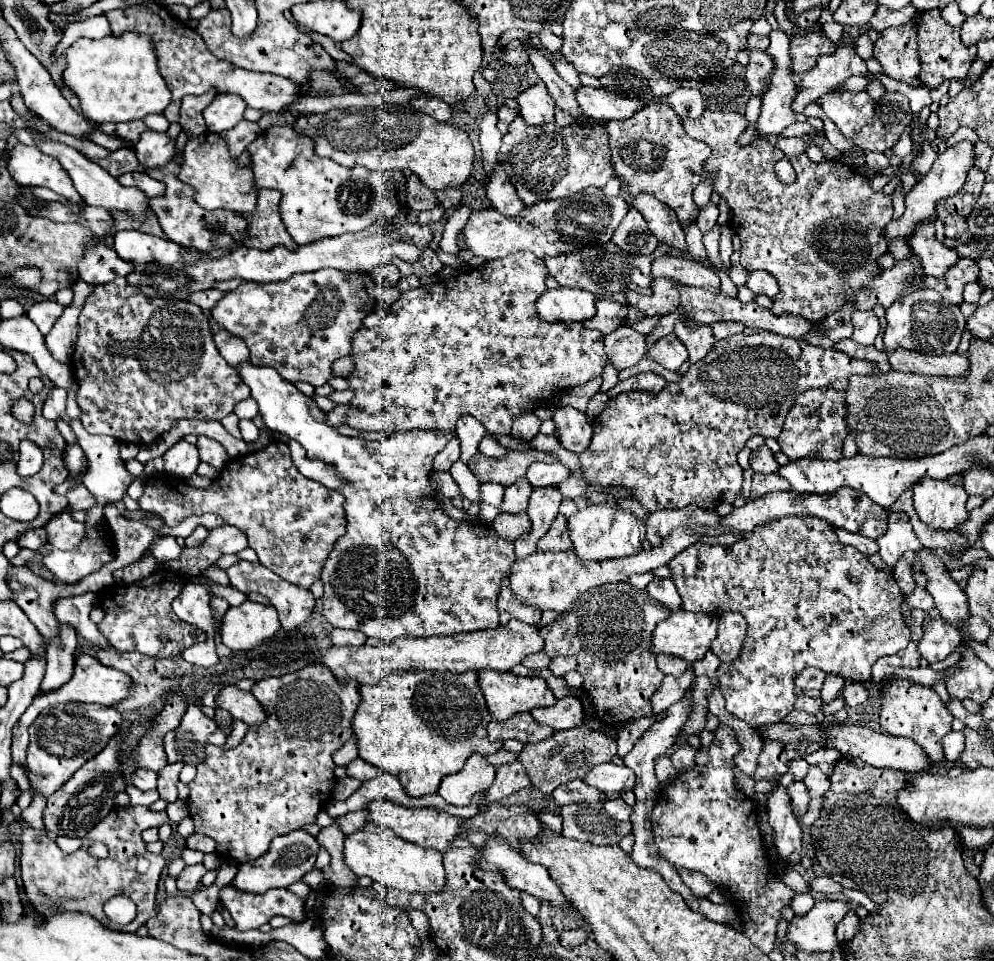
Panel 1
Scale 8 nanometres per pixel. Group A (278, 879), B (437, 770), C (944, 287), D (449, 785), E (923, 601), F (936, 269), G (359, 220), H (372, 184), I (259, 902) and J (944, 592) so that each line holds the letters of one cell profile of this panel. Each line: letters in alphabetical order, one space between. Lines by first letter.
A
B
C
D
E
F
G H
I
J

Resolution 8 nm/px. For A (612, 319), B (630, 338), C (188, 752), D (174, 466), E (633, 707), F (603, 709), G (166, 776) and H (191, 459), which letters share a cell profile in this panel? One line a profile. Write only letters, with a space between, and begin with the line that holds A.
A
B
C
D H
E F
G

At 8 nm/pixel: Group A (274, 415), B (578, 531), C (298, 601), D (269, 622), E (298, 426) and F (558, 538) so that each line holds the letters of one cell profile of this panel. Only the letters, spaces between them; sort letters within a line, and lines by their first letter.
A E
B
C
D
F

